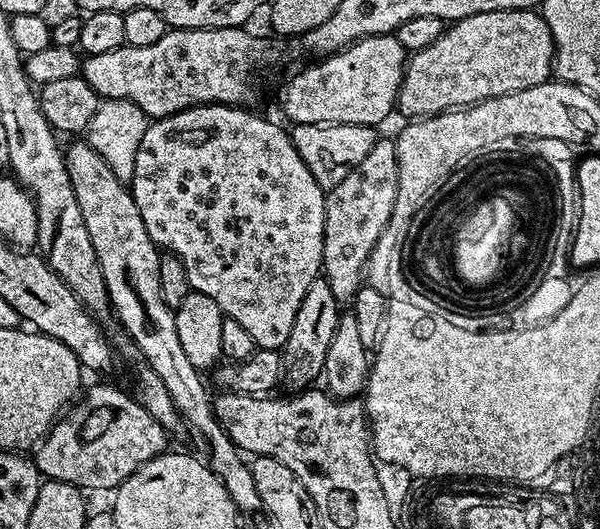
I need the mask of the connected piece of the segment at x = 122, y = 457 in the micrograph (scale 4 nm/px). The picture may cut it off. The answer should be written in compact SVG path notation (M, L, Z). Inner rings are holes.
M94 385L89 389L90 386L65 416L54 422L32 460L43 478L77 485L83 491L114 491L144 463L167 452L168 430L124 390L114 385Z

